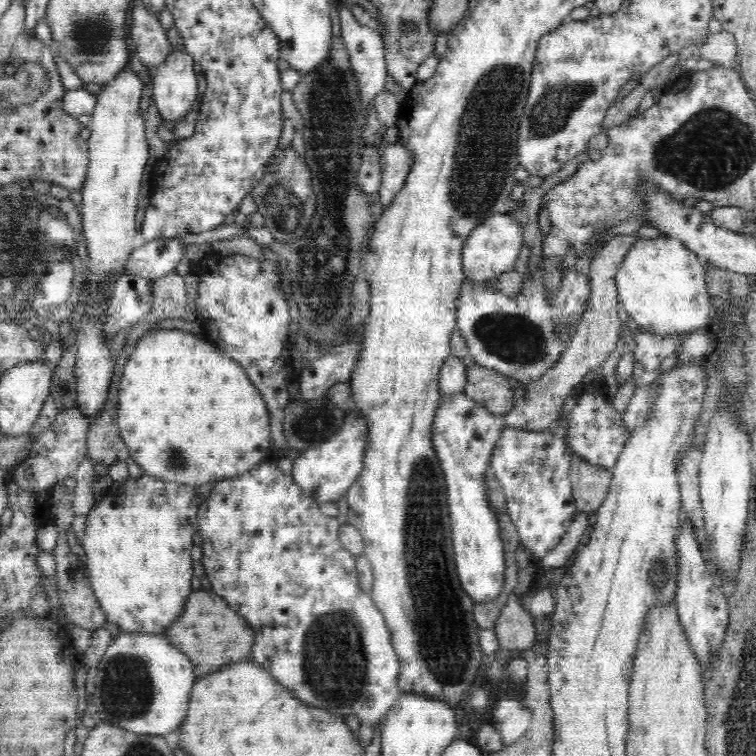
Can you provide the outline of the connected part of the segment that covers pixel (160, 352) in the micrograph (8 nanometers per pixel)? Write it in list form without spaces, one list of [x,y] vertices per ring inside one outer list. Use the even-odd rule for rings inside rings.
[[[152,328],[148,331],[130,350],[124,359],[122,369],[122,378],[118,383],[118,416],[117,423],[121,439],[128,447],[129,456],[138,464],[146,475],[164,480],[166,483],[178,483],[188,487],[196,487],[206,482],[216,482],[222,479],[231,479],[235,476],[243,475],[251,470],[257,464],[262,463],[268,448],[270,448],[270,411],[267,404],[248,379],[247,372],[231,357],[226,356],[222,349],[211,342],[207,337],[196,338],[195,333],[186,332],[183,329]]]

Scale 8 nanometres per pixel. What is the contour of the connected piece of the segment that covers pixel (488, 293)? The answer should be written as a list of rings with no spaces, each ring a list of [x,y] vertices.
[[[564,272],[564,280],[562,280],[562,292],[556,296],[556,306],[550,306],[550,302],[548,302],[548,298],[546,298],[546,287],[548,284],[542,284],[542,276],[540,274],[536,274],[536,278],[532,278],[532,280],[528,280],[526,278],[526,284],[522,287],[522,292],[518,294],[518,296],[506,296],[505,293],[502,293],[498,289],[492,288],[492,286],[488,286],[488,284],[479,284],[479,282],[468,281],[468,279],[462,282],[460,296],[457,297],[457,308],[456,308],[456,319],[458,330],[460,330],[460,334],[464,337],[466,344],[468,346],[468,354],[472,356],[472,360],[475,360],[475,364],[482,364],[484,368],[492,368],[497,370],[504,377],[512,377],[520,382],[520,384],[528,384],[531,382],[535,382],[536,380],[543,379],[543,377],[547,374],[548,370],[554,366],[560,358],[563,356],[563,352],[566,350],[570,333],[566,331],[566,328],[574,328],[574,324],[578,324],[578,322],[582,321],[587,314],[587,311],[591,310],[591,278],[589,274],[578,274],[577,272]]]

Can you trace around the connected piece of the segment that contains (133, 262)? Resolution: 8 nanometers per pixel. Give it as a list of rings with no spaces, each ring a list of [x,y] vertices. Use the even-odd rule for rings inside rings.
[[[160,237],[150,244],[144,244],[131,254],[128,260],[128,273],[136,277],[157,280],[175,273],[176,267],[184,258],[186,245],[178,237]]]

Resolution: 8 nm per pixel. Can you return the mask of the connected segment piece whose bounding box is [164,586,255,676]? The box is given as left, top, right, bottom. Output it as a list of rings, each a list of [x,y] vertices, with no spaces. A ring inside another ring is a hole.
[[[196,586],[187,598],[186,606],[188,608],[184,608],[180,620],[176,620],[164,634],[192,660],[196,676],[216,672],[230,664],[248,662],[252,658],[255,631],[223,598],[212,590],[203,591]]]

